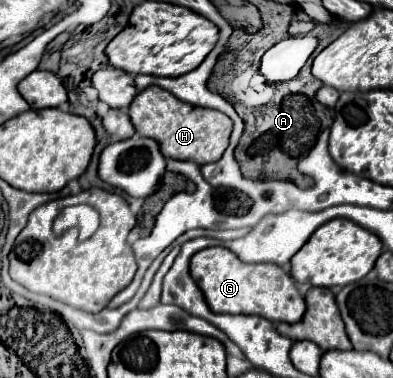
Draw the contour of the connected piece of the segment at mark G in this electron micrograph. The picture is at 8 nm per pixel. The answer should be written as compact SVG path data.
M208 247L190 259L190 275L198 283L208 307L214 313L260 315L268 321L296 323L306 311L306 301L296 289L296 281L278 265L248 265L226 247Z

